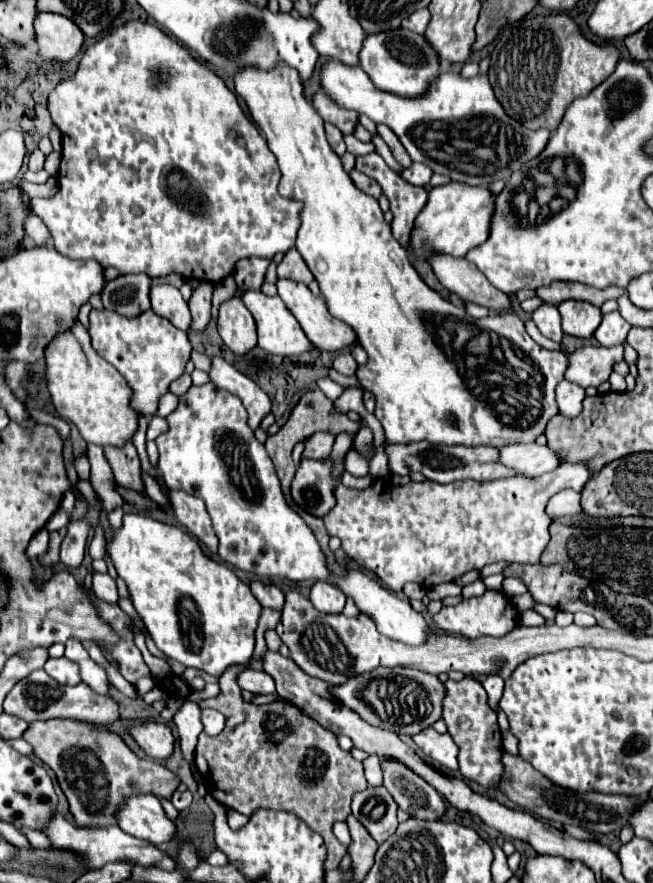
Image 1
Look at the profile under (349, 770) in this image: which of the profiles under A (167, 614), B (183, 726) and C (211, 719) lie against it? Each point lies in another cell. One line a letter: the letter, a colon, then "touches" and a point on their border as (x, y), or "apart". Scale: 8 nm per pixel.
A: touches (231, 665)
B: touches (195, 747)
C: touches (222, 715)

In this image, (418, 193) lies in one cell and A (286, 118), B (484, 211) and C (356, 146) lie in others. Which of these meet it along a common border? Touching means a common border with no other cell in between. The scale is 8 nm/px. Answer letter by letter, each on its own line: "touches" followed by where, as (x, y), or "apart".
A: touches (398, 242)
B: touches (414, 224)
C: touches (365, 155)

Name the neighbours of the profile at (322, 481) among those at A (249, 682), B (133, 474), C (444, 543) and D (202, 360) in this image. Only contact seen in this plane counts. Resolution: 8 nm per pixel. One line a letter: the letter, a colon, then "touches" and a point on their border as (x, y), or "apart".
A: apart
B: apart
C: touches (335, 503)
D: apart

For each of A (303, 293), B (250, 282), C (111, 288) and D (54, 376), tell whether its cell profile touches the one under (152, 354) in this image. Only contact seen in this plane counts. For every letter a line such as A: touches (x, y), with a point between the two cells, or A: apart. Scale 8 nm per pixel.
A: apart
B: apart
C: touches (124, 316)
D: touches (117, 370)

